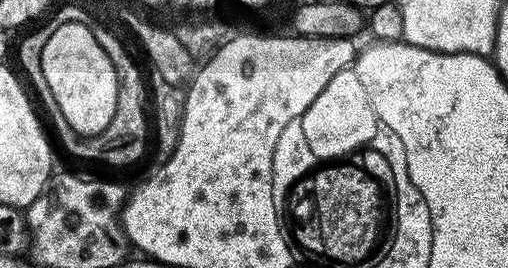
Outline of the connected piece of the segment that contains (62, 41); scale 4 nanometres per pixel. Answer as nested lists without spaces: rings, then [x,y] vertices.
[[[67,22],[58,27],[50,39],[46,39],[39,64],[54,94],[54,103],[58,103],[62,121],[68,124],[67,128],[71,132],[93,137],[110,127],[110,119],[114,119],[118,103],[118,75],[107,53],[98,47],[98,39],[90,35],[85,22]]]

